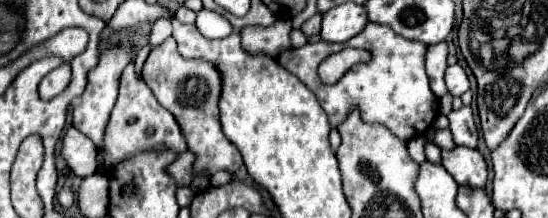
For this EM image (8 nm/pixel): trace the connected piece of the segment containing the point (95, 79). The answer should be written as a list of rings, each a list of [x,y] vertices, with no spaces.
[[[115,46],[111,50],[105,50],[101,56],[99,56],[99,66],[93,68],[87,76],[89,84],[81,96],[81,104],[73,110],[73,126],[87,134],[95,146],[101,146],[101,140],[103,140],[103,130],[105,130],[105,124],[109,120],[109,114],[113,110],[113,104],[117,100],[117,88],[119,88],[119,74],[123,72],[123,68],[131,62],[131,52],[129,52],[129,46]]]

